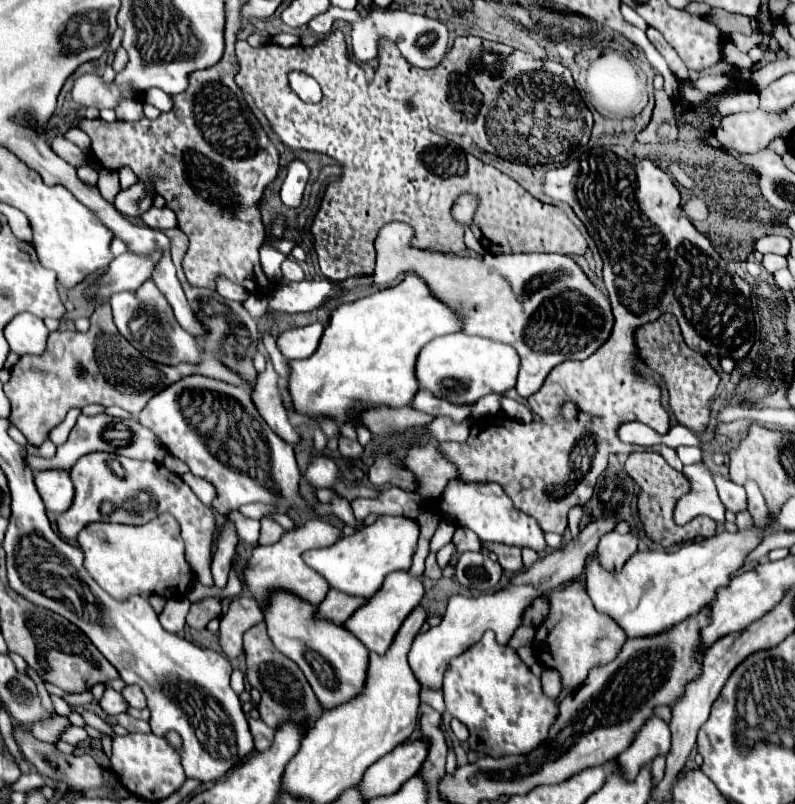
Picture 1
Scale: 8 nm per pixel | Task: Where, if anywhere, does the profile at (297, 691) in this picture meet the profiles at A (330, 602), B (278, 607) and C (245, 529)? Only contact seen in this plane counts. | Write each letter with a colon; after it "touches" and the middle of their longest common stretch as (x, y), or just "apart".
A: apart
B: touches (295, 664)
C: apart

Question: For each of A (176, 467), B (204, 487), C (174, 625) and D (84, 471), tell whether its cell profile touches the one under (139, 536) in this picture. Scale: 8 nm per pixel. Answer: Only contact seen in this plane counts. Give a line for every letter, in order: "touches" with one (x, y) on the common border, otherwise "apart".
A: apart
B: apart
C: touches (177, 598)
D: touches (144, 524)

